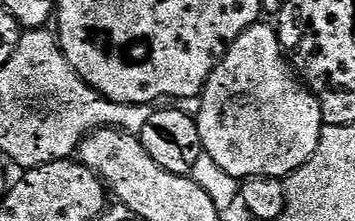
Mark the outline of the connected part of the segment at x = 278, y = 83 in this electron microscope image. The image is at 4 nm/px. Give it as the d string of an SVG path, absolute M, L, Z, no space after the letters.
M266 22L247 29L223 57L215 69L207 87L201 93L203 109L197 112L199 133L203 139L203 151L225 174L236 178L286 178L290 172L298 170L311 160L315 151L320 151L325 121L319 99L302 79L295 77L293 69L287 65L283 44L279 36Z

